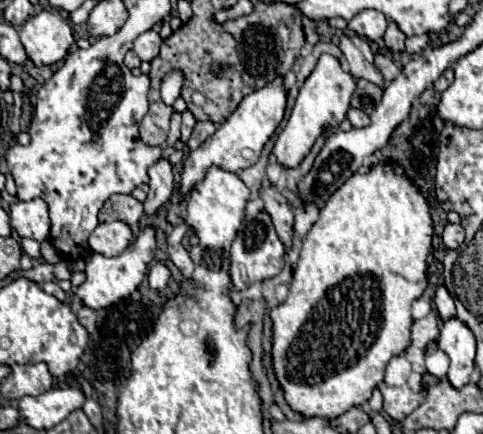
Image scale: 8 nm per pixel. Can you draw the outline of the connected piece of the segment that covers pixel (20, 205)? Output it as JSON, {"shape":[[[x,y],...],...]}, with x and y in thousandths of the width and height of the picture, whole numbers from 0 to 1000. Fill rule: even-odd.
{"shape":[[[87,459],[25,468],[21,472],[21,523],[41,546],[62,546],[70,555],[99,551],[99,532],[104,532],[99,472]]]}

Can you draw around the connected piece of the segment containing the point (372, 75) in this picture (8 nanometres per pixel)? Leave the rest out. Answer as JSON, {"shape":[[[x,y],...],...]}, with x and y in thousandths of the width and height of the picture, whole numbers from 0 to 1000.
{"shape":[[[708,81],[704,85],[704,118],[712,122],[720,150],[725,150],[725,168],[733,177],[754,177],[787,200],[795,200],[795,182],[783,164],[783,154],[774,150],[774,122],[762,104],[758,90],[745,90],[741,81]]]}

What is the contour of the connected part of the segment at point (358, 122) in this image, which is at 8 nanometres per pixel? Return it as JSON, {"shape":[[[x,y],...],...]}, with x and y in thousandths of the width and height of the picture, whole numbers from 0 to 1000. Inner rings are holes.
{"shape":[[[733,247],[720,256],[720,274],[725,274],[729,293],[758,293],[766,283],[762,265],[754,256],[745,256],[745,251],[733,251]]]}

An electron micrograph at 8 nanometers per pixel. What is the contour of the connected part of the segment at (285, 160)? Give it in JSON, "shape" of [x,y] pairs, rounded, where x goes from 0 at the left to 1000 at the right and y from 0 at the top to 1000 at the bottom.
{"shape":[[[667,122],[650,164],[629,187],[629,196],[617,214],[617,228],[609,237],[609,251],[600,260],[592,293],[580,302],[580,311],[571,320],[571,334],[563,343],[571,366],[588,385],[613,385],[613,376],[621,376],[621,366],[629,366],[629,357],[638,357],[638,348],[646,343],[646,329],[679,293],[700,293],[716,274],[716,256],[725,247],[725,224],[729,224],[733,205],[737,205],[737,182],[720,164],[708,159],[708,150],[700,145],[696,131]]]}

